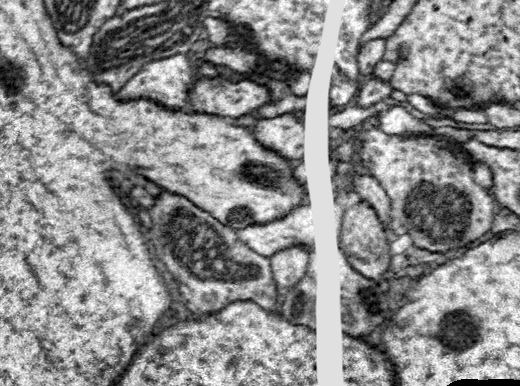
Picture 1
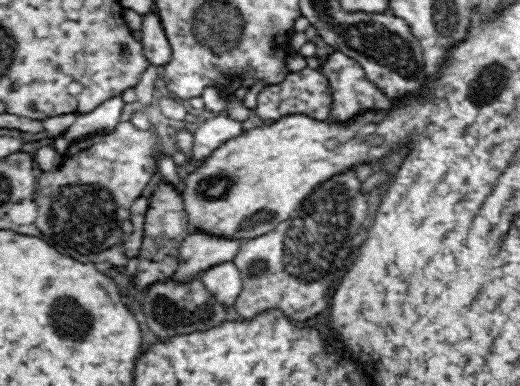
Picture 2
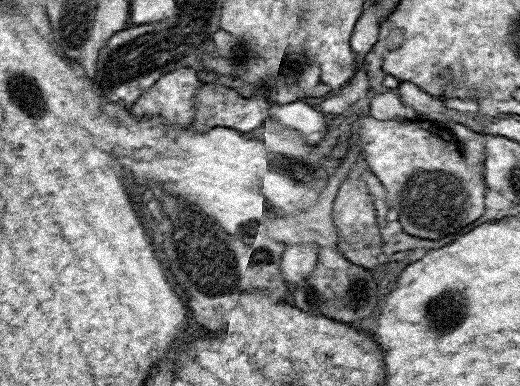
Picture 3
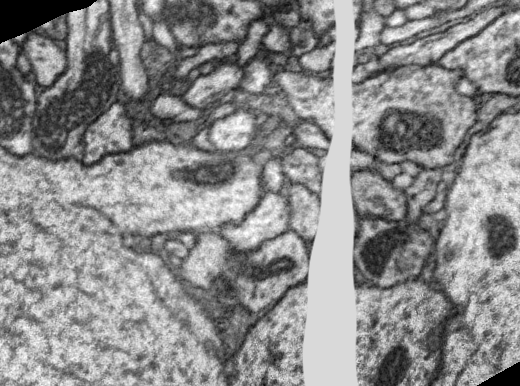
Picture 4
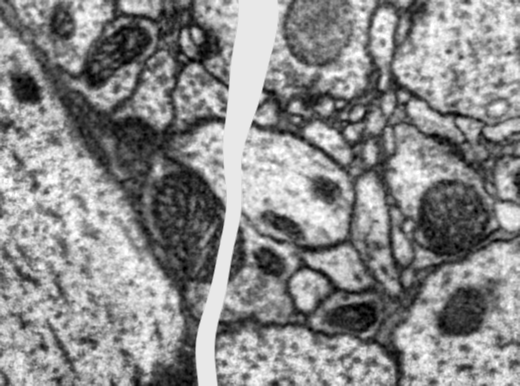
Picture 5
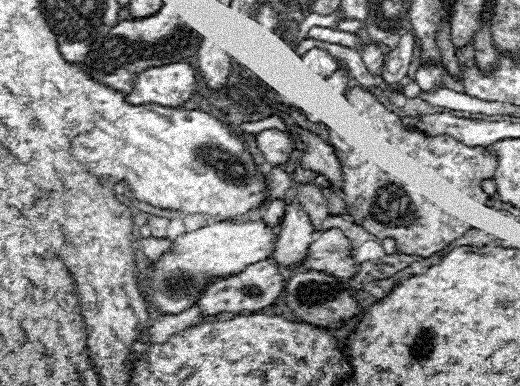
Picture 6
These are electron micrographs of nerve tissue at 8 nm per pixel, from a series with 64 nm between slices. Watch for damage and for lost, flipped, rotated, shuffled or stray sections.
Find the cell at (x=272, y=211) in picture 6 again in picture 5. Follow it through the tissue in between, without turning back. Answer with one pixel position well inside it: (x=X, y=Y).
(x=353, y=134)

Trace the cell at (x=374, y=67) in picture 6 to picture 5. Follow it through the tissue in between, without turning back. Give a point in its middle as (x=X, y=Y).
(x=381, y=49)

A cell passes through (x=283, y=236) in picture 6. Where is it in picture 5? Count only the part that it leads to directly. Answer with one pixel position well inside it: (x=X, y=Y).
(x=309, y=288)

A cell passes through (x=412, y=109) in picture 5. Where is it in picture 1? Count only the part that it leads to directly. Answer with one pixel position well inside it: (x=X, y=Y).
(x=417, y=101)

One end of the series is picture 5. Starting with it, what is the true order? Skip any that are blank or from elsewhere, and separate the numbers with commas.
5, 2, 3, 1, 4, 6

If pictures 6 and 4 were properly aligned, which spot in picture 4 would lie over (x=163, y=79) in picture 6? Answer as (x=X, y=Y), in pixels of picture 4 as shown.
(x=102, y=128)

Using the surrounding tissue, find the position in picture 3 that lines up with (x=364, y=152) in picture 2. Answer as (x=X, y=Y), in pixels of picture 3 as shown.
(x=154, y=166)

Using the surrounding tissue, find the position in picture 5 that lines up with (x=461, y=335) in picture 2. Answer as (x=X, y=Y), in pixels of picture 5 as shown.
(x=50, y=335)

